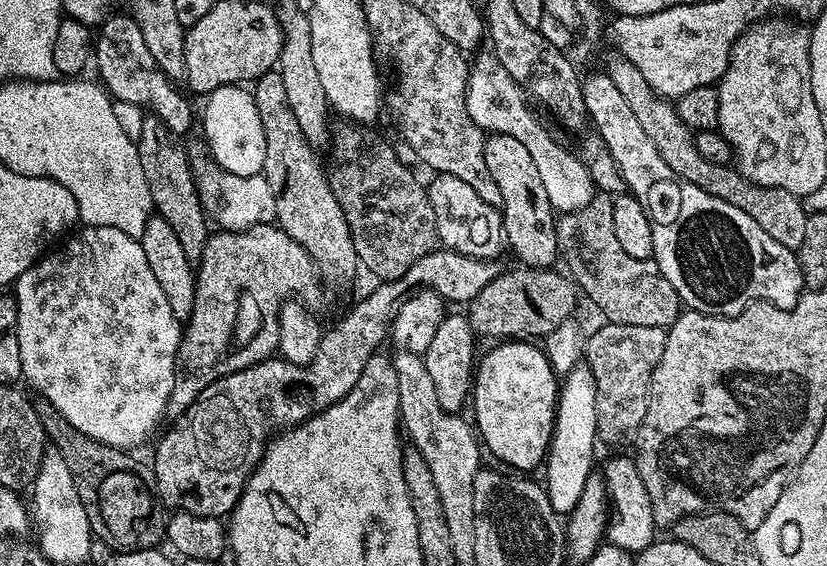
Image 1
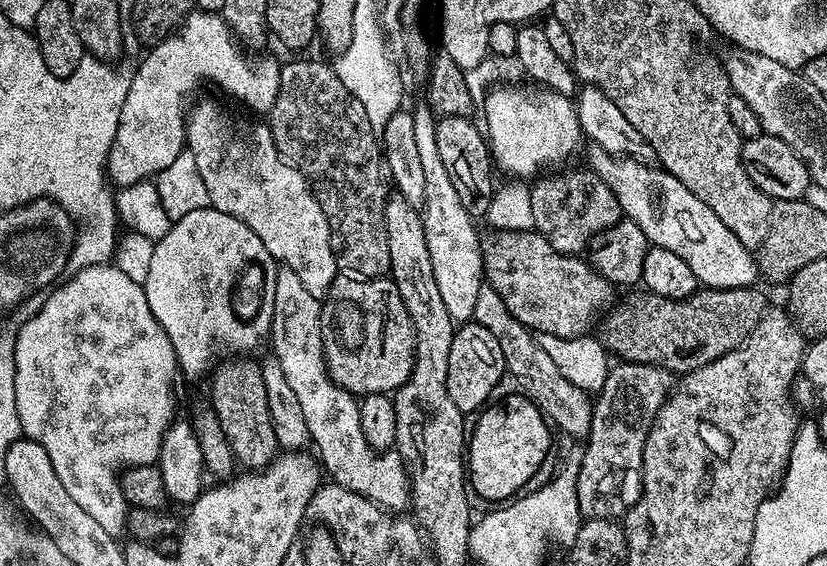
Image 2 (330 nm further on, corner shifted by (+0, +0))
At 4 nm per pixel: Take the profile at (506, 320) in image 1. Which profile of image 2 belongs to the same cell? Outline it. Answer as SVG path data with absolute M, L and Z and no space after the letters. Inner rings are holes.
M756 286L701 287L683 300L651 294L621 299L603 317L598 336L605 349L613 357L620 356L616 358L621 361L653 364L673 374L692 372L722 358L743 344L755 330L770 308L767 298L758 289Z

